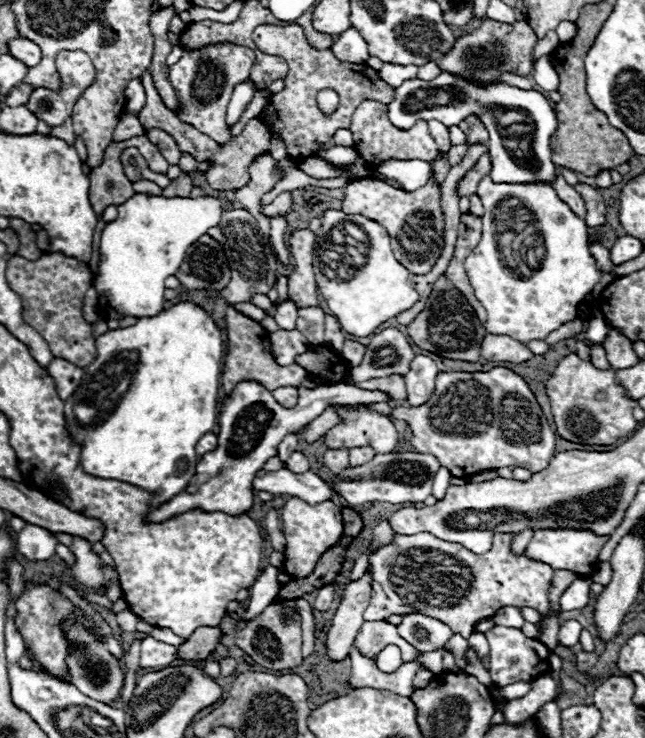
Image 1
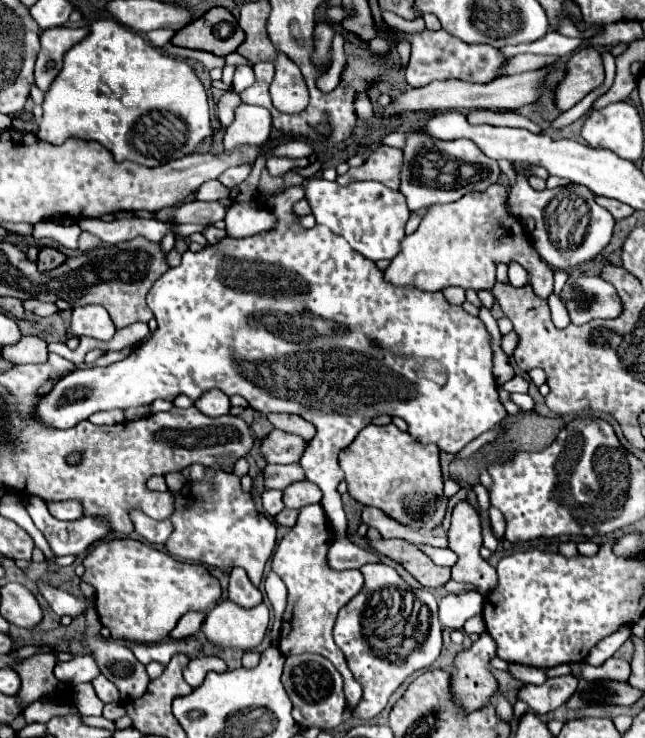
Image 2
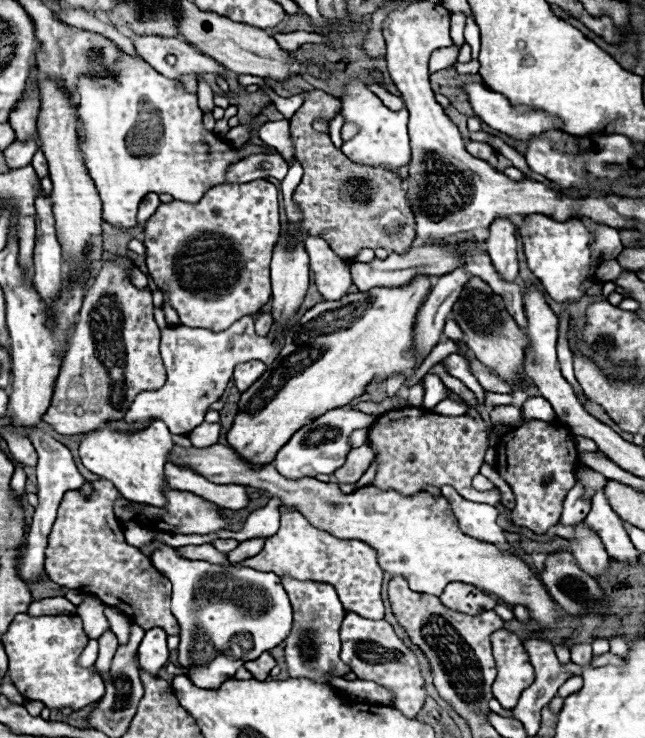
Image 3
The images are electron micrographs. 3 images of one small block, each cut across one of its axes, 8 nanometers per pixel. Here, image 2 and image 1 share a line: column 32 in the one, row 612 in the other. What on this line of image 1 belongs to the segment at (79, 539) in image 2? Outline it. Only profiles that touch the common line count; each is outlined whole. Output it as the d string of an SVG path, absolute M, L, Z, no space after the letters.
M506 606L502 608L498 614L494 614L494 624L500 624L500 626L512 626L512 628L520 628L524 624L524 618L522 618L522 612L518 606Z

